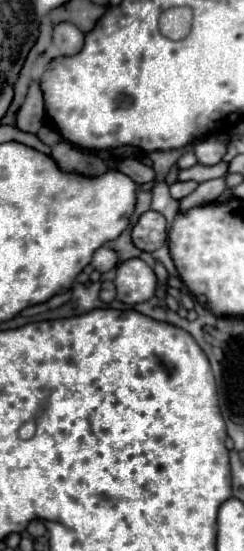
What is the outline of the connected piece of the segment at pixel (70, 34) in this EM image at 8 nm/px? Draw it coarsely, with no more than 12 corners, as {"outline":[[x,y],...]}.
{"outline":[[71,22],[53,30],[59,56],[73,56],[83,46],[83,32]]}

